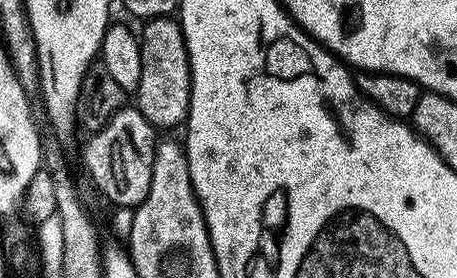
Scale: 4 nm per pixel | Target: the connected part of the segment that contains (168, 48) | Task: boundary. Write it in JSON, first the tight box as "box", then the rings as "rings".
{"box":[135,18,192,130],"rings":[[[176,18],[150,20],[141,31],[142,57],[139,60],[139,84],[135,92],[135,107],[156,130],[173,129],[186,124],[192,103],[191,59],[182,24]]]}

